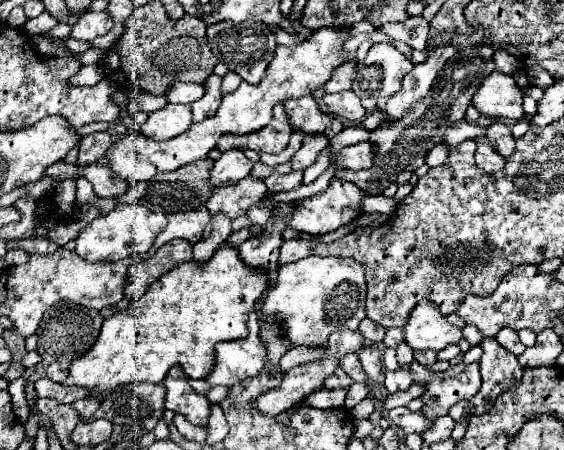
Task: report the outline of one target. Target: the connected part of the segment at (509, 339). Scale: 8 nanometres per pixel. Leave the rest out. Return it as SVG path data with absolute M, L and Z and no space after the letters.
M502 328L498 334L496 334L496 340L500 346L504 346L508 352L512 352L514 356L520 356L524 352L524 344L518 340L518 334L510 328Z

